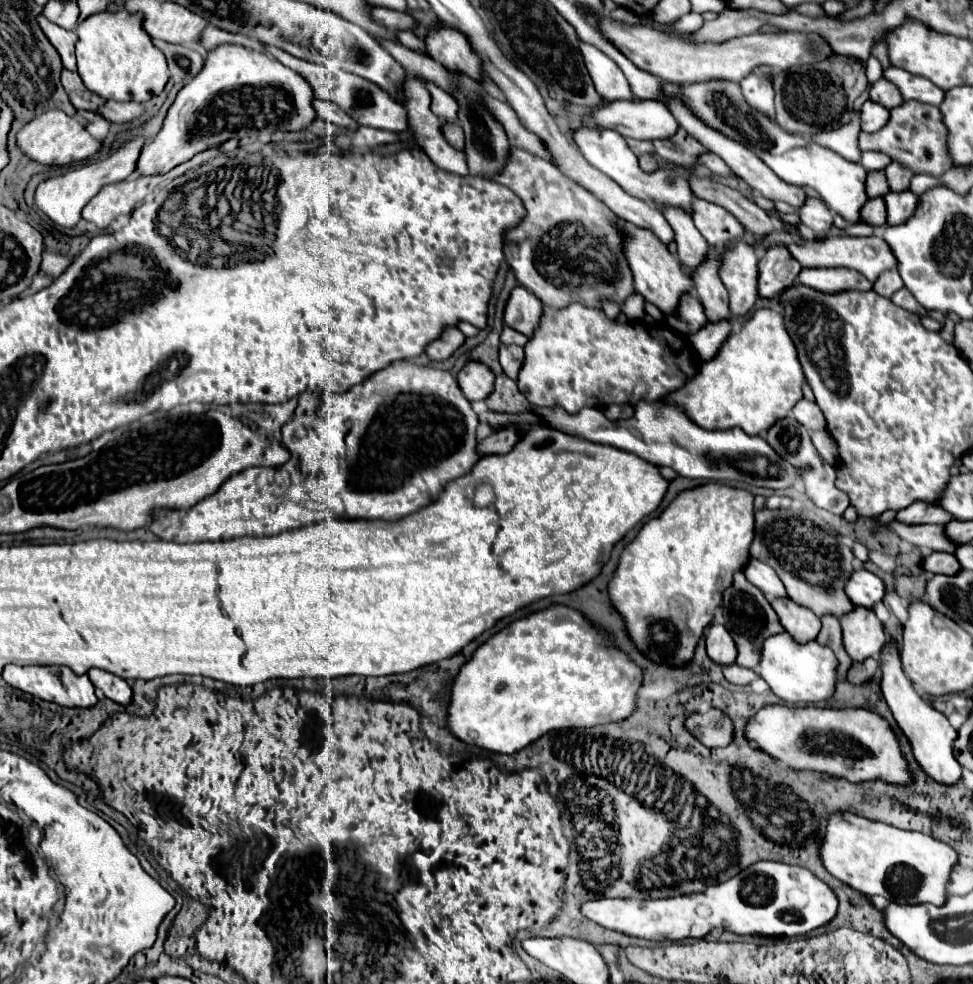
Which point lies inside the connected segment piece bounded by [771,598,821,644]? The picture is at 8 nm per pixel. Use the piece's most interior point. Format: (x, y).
(803, 625)

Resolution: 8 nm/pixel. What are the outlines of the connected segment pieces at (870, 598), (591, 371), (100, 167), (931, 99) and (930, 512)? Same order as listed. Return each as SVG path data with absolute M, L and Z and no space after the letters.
M865 568L855 570L845 588L847 588L847 596L851 598L851 602L863 608L873 608L885 596L883 580Z
M569 304L563 310L545 308L541 326L525 346L525 362L517 378L519 392L535 406L563 406L569 414L585 406L603 408L609 404L637 404L639 400L653 402L669 392L679 390L685 380L697 372L697 358L687 344L665 326L645 326L641 322L619 324L609 320L601 310L583 304Z
M135 136L133 140L121 144L119 150L113 152L113 154L111 154L109 158L105 158L103 162L93 162L93 164L89 164L87 168L79 168L79 170L67 172L67 174L63 174L63 176L49 178L49 180L41 182L39 188L37 188L37 194L35 194L37 206L39 206L53 222L57 222L57 224L61 224L61 226L67 226L67 228L73 228L73 226L81 220L81 210L83 210L83 206L85 206L105 184L113 184L113 182L125 180L125 178L129 178L129 176L135 172L143 144L145 144L145 138L143 138L143 136Z
M887 68L883 72L883 78L887 78L889 82L893 82L901 94L903 94L903 100L921 100L921 102L929 102L929 104L935 104L939 106L945 98L945 92L935 86L931 80L923 78L923 76L915 76L903 68Z
M917 502L907 506L903 512L897 512L895 520L903 520L905 524L947 524L951 514L943 512L941 506Z

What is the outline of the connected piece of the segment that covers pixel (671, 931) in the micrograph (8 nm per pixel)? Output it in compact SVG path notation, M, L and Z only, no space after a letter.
M755 862L731 880L709 886L701 894L661 900L599 898L585 902L581 914L607 930L659 942L703 938L715 928L735 934L801 936L831 922L837 914L837 904L839 900L835 892L807 868L783 862Z

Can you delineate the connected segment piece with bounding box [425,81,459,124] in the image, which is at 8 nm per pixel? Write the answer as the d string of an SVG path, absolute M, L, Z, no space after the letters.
M425 81L425 85L431 94L431 111L443 124L457 124L457 104L455 98L451 96L435 84Z

